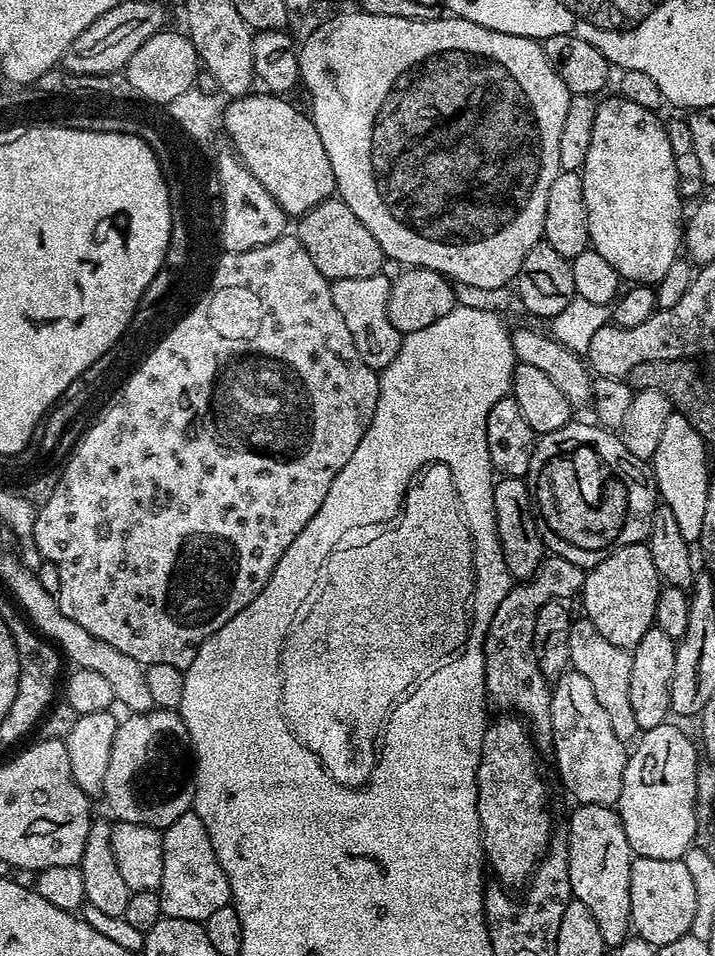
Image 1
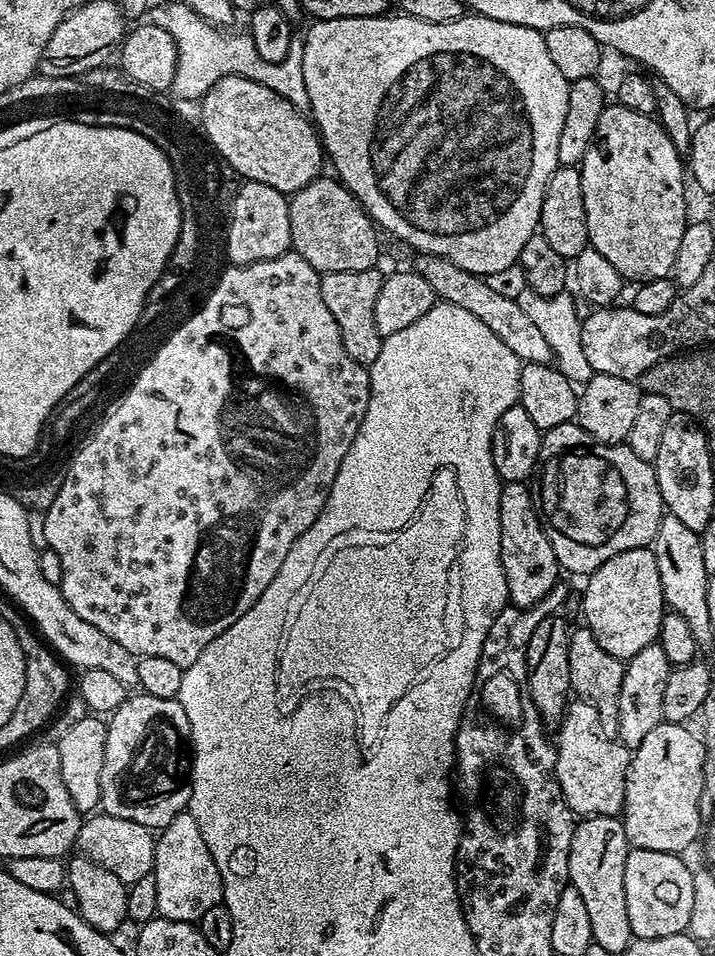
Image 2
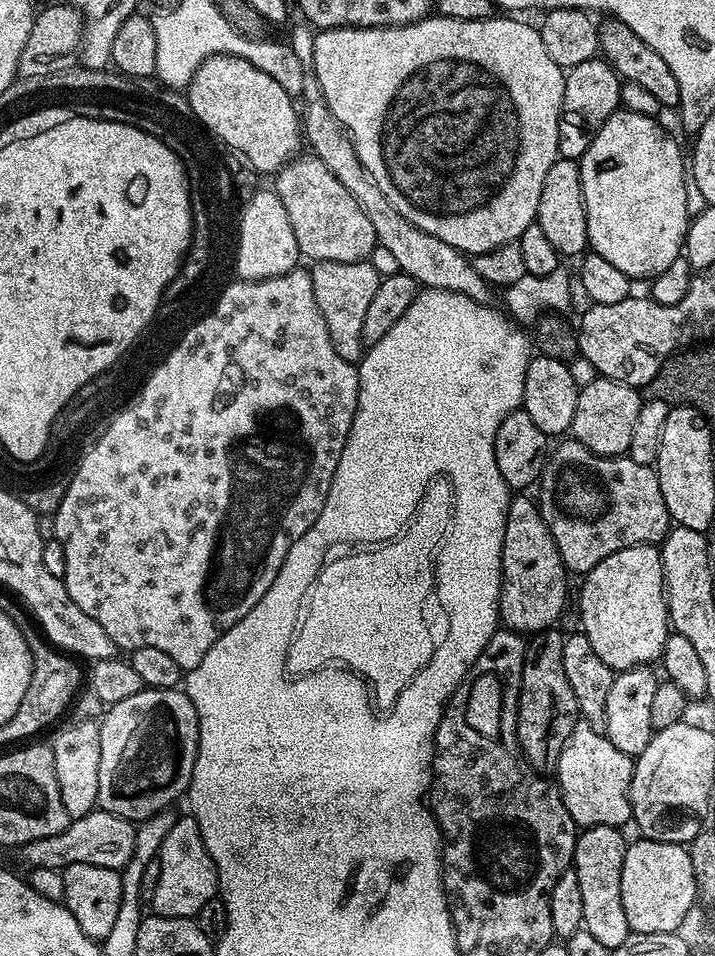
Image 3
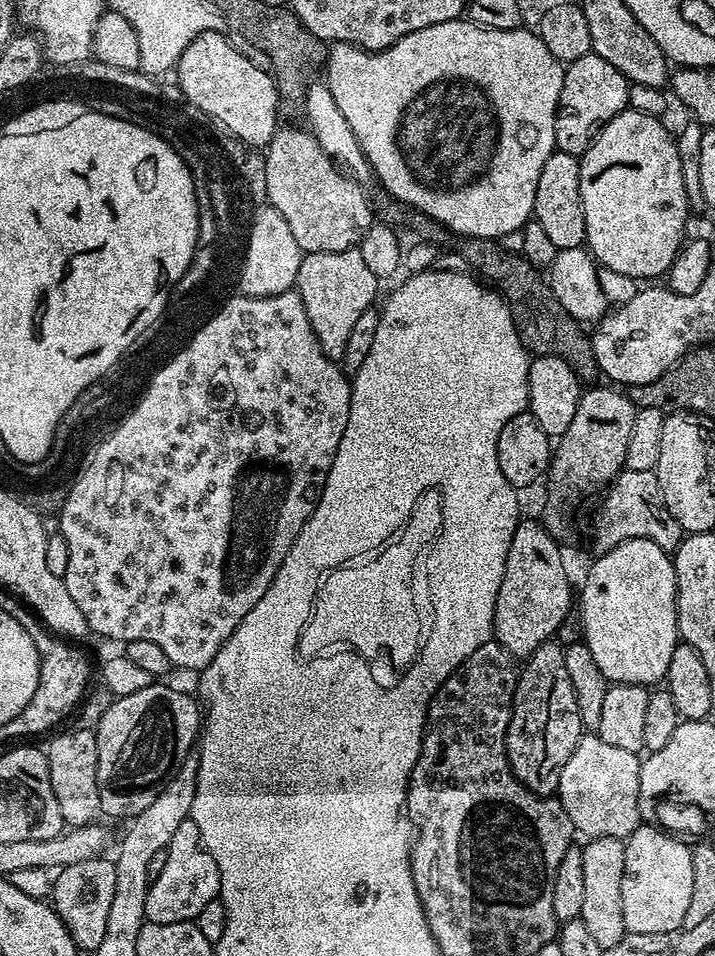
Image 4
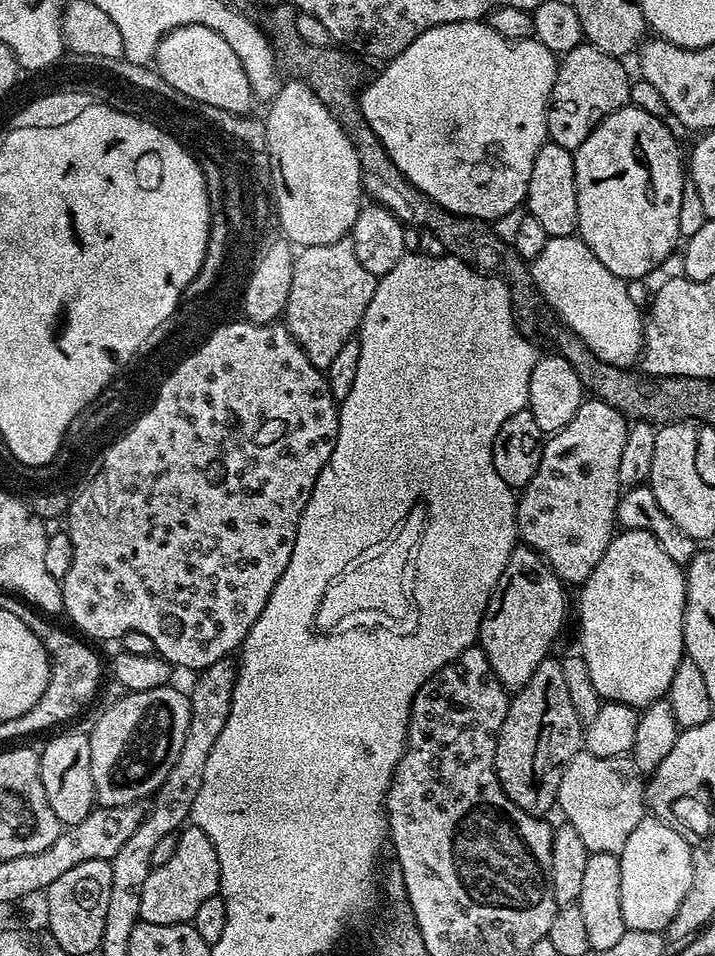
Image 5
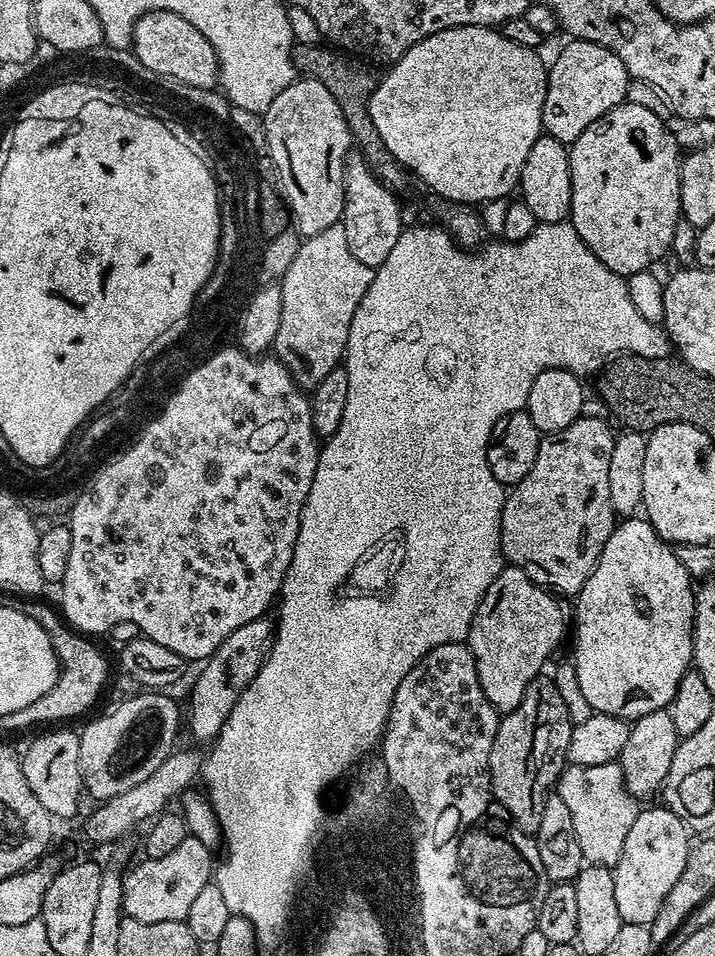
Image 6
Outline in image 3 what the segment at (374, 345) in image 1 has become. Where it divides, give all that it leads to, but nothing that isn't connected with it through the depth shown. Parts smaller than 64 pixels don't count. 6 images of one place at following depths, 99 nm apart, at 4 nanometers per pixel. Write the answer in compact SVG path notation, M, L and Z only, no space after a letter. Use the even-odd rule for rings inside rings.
M368 260L358 262L326 262L313 263L310 268L314 282L314 298L318 298L318 310L322 310L322 319L326 322L326 330L330 330L330 342L334 342L334 350L338 350L346 362L359 365L360 357L366 351L362 338L362 322L366 322L366 310L378 291L382 277L374 270Z

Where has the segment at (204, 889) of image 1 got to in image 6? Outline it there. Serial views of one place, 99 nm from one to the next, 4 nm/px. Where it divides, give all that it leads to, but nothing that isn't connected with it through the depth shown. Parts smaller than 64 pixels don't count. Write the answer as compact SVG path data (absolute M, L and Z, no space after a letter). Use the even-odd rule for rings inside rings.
M188 835L174 850L174 854L166 854L162 858L141 859L141 864L130 871L123 877L124 883L124 900L123 915L130 920L138 922L174 922L175 920L187 921L190 914L190 905L194 898L201 892L202 886L210 883L214 876L214 860L212 864L213 849L207 848L198 840L198 838Z

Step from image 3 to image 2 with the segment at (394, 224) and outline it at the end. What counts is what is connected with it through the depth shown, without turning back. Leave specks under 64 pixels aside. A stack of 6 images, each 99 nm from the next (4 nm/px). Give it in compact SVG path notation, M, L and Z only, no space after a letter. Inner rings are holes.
M421 253L415 258L417 260L414 264L414 270L422 278L425 278L426 282L429 282L439 301L461 306L462 310L467 310L476 318L481 319L486 326L490 326L490 330L497 334L498 338L502 339L502 342L510 350L514 351L515 356L522 362L549 364L553 361L554 357L550 345L541 335L541 331L537 329L535 323L518 306L516 300L497 293L488 287L483 277L462 270L449 259L444 259L440 255Z

